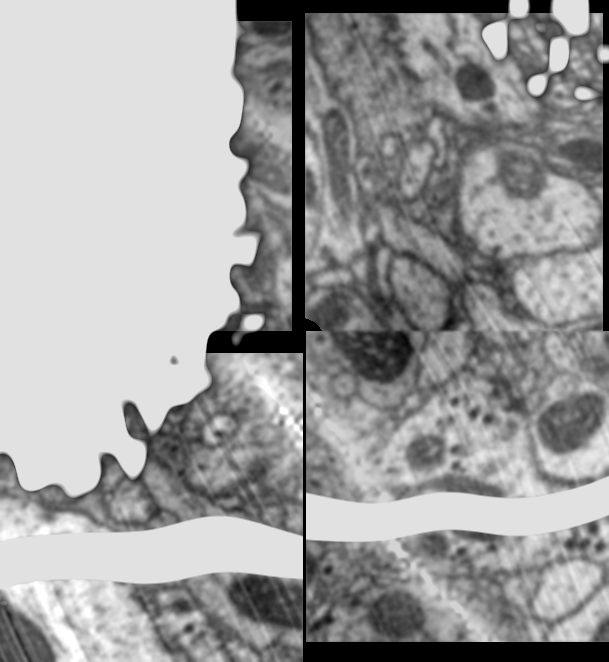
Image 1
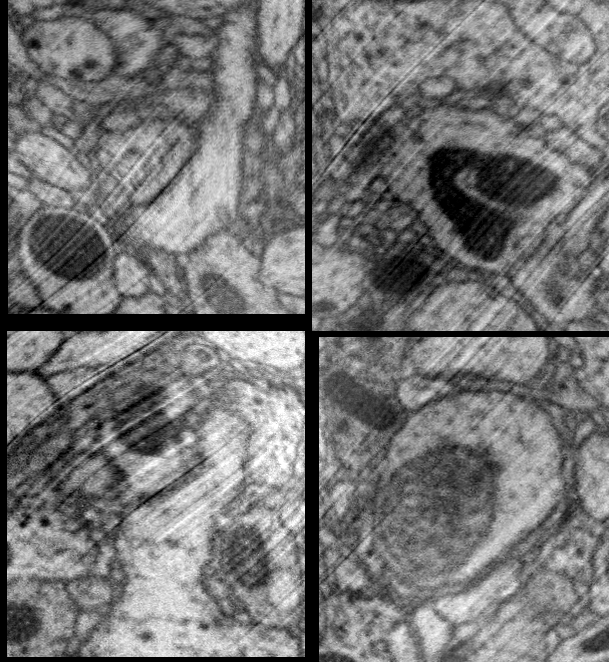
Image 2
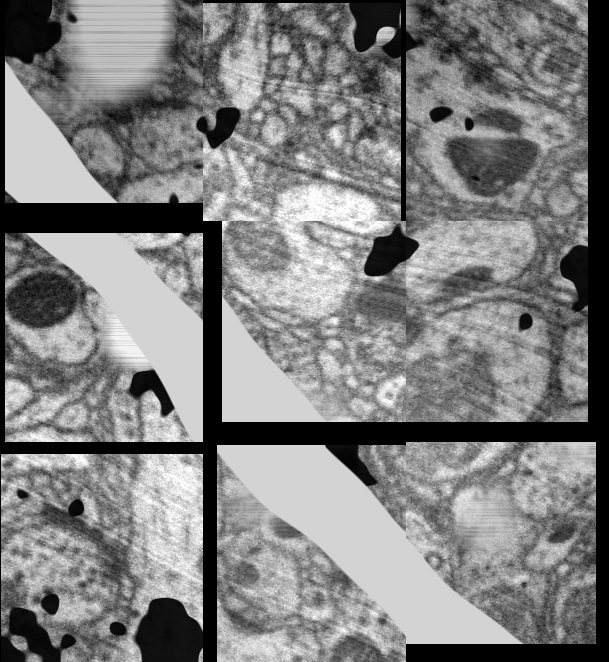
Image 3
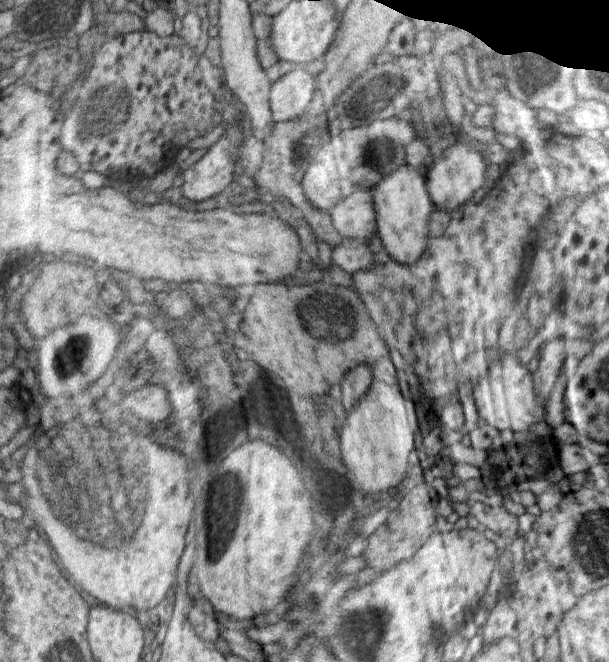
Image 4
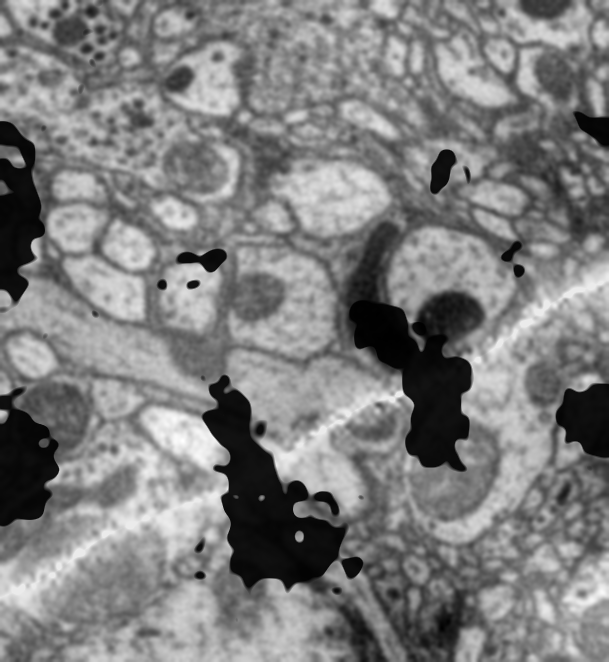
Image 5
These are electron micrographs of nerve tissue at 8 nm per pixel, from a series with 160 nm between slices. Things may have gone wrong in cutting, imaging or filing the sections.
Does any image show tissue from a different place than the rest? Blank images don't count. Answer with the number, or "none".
none

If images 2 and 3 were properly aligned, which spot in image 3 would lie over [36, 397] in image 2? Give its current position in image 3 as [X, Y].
[41, 433]

